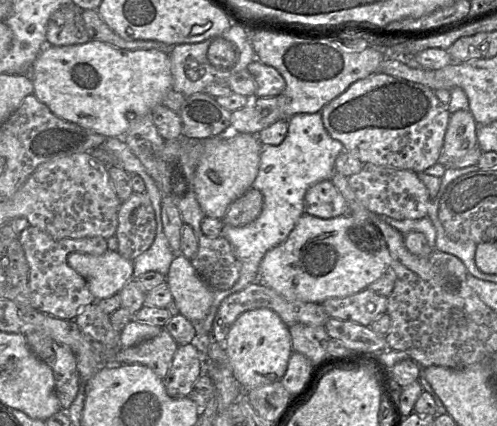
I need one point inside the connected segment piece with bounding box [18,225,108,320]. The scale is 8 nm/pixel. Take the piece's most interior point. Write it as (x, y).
(57, 289)

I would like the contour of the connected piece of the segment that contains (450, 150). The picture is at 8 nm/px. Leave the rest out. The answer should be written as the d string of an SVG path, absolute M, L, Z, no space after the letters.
M469 110L450 114L443 144L447 158L460 158L477 146L477 123Z

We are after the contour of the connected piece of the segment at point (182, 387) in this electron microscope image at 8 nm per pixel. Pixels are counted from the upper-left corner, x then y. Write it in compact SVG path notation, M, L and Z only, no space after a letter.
M194 343L179 344L163 380L166 393L173 399L188 397L201 375L202 354Z

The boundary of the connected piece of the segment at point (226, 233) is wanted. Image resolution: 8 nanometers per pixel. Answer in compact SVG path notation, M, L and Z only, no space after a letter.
M320 112L293 115L287 120L287 124L287 134L279 145L262 145L261 148L259 170L252 185L252 188L259 190L263 195L263 208L260 215L253 222L242 227L223 224L220 236L227 239L234 247L242 267L239 279L230 289L213 291L212 306L217 306L215 312L217 312L219 305L226 297L258 280L259 264L266 252L282 243L288 237L298 219L304 213L304 197L309 187L323 180L331 180L331 177L336 172L335 161L344 148L341 142L333 139L328 134L323 125Z

